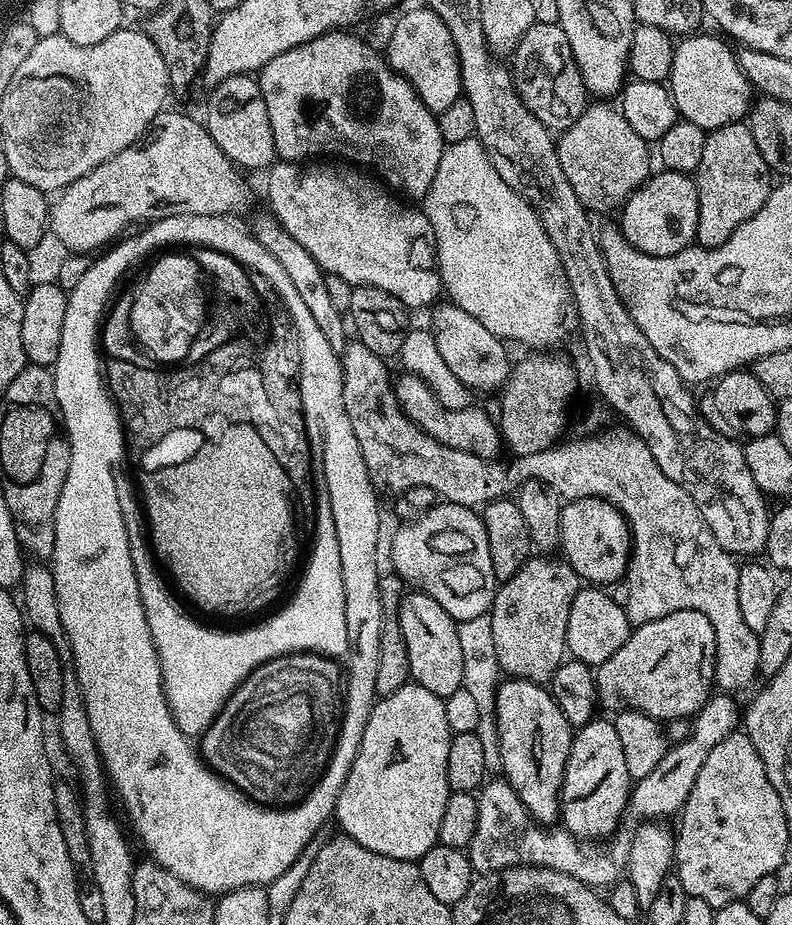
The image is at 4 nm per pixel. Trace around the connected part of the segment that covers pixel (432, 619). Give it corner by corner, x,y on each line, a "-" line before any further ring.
412,590
401,599
400,625
402,638
406,638
406,650
410,653
412,680
441,698
462,687
462,650
458,643
457,621
446,614
428,592

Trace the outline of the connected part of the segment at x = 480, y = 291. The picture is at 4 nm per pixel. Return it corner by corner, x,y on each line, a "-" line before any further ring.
473,138
466,142
454,142
445,147
442,162
438,162
438,170
434,173
434,182
430,182
430,190
424,195
422,210
434,230
436,266
447,299
451,303
457,304
462,310
466,310
466,314
470,314
470,318
478,318
478,322
482,322
482,326
486,326
486,330
490,330
490,334
499,336
505,342
517,340
518,343
525,344
528,350
555,349
555,344
567,334
568,327
571,324
573,327
574,324
572,289
569,288
568,280
564,276
564,268
560,264
558,250
554,246
554,242
550,242
540,221
540,215
530,206
530,202
526,202
526,198
522,198
522,194
518,194
506,182
502,182
502,177
498,175
498,170
494,170
486,150
481,146
479,140

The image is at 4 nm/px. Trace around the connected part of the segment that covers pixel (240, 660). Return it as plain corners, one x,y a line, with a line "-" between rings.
126,482
118,483
118,502
121,503
127,536
130,538
130,554
138,577
142,606
146,610
146,622
150,626
150,634
154,638
160,669
164,675
164,693
172,717
175,718
184,736
189,738
203,736
222,710
222,706
232,697
232,691
257,666
267,660
273,660
275,656
286,656
290,652
314,652
329,658
340,658
347,653
348,635
346,634
346,598
342,590
342,558
339,557
338,534
334,525
333,511
330,510
329,492
323,486
317,487
314,492
313,539
309,557
302,570
308,576
308,580
304,580
304,588
300,588
300,596
296,596
296,604
292,604
292,608
288,608
284,616
276,616
272,624
264,624
264,628
256,628
256,632
246,632
242,637
216,636
215,633
204,632
203,629
196,628
195,624
181,618
175,605
168,600
168,596
164,596
164,588
160,588
160,580
156,580
156,572
152,572
152,562
155,557
146,537
142,508
133,487
131,490

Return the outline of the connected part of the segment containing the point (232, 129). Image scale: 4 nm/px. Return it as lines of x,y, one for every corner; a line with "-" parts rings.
251,75
231,76
215,85
208,96
208,120
206,127
210,138
218,142
222,154
226,154
233,164
241,169
261,168
267,170
272,167
277,159
276,147
274,146
274,130
270,130
270,114
266,114
266,98
262,98
262,90
259,83

